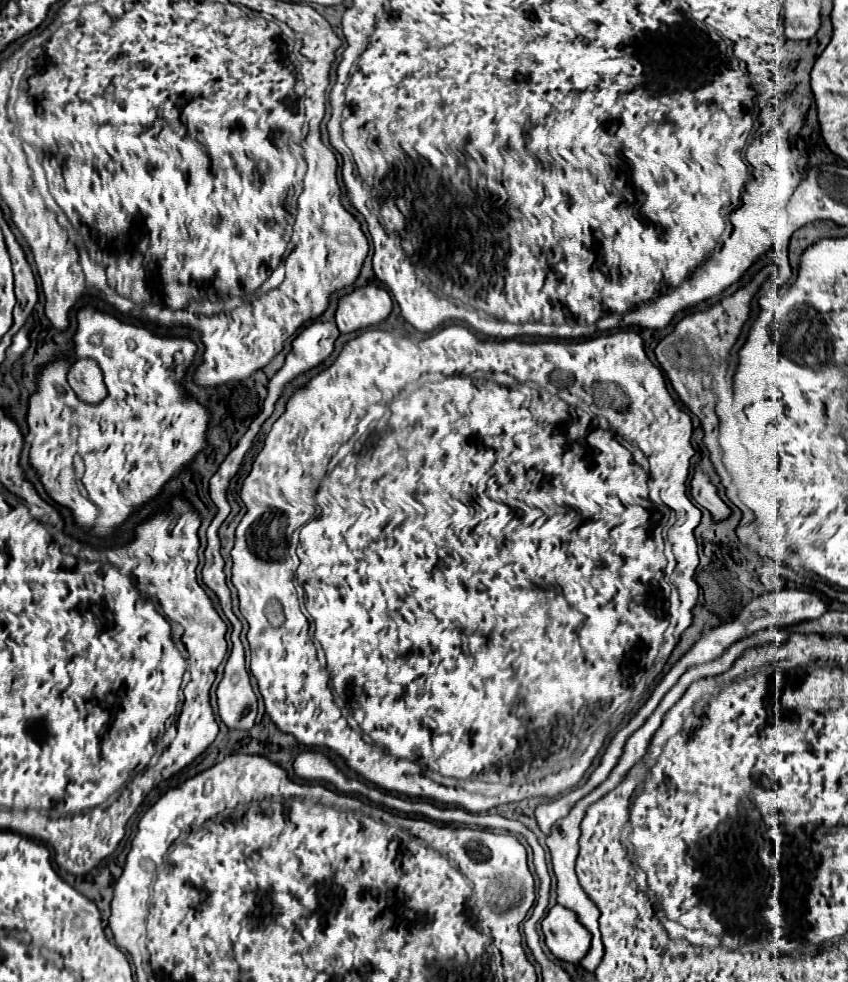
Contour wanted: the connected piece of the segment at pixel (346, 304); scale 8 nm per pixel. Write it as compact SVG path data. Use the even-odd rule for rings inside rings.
M363 286L339 300L335 322L341 334L383 322L393 310L391 296L385 288Z

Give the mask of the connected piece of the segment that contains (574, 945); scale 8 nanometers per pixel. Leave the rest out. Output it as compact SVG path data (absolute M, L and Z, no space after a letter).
M561 904L553 906L545 916L543 932L551 954L569 964L579 964L591 944L589 930L577 920L571 910L563 908Z

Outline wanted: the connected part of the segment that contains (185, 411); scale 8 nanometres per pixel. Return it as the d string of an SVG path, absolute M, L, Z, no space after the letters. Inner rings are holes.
M83 306L79 310L77 332L73 336L73 342L75 348L71 356L59 356L43 366L35 384L35 392L29 396L27 410L27 426L31 434L29 464L37 472L47 496L53 498L59 506L69 508L77 526L81 526L89 536L111 538L117 534L117 530L121 530L121 526L133 512L141 510L149 500L159 496L163 486L181 472L185 472L189 464L195 460L195 456L207 448L211 412L195 396L187 394L185 388L181 392L177 382L177 376L183 376L187 366L193 364L195 360L197 350L195 342L187 338L159 336L153 330L121 322L113 314L101 312L93 306ZM93 334L103 334L99 346L91 344ZM79 358L93 358L99 362L103 370L109 394L99 404L81 402L67 384L67 370ZM75 456L79 456L85 464L85 472L81 476L75 472L73 466Z

